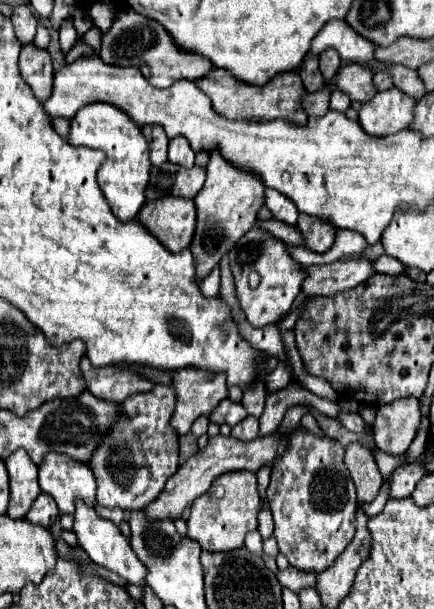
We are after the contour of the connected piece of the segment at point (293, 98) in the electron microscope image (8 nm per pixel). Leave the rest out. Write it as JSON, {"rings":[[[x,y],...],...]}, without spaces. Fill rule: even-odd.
{"rings":[[[283,72],[283,76],[275,76],[271,84],[265,84],[263,88],[253,86],[253,84],[243,84],[235,80],[231,74],[225,74],[221,80],[207,78],[203,76],[199,82],[195,82],[213,102],[213,110],[229,120],[249,120],[249,122],[265,122],[265,120],[291,120],[295,124],[305,124],[307,114],[301,106],[301,96],[303,96],[303,82],[299,72]]]}

